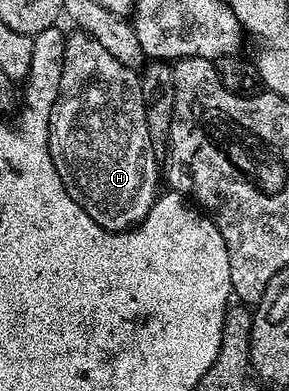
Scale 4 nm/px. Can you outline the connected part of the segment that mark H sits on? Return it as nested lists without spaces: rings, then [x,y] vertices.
[[[80,31],[70,32],[65,39],[63,75],[59,79],[59,95],[51,107],[49,120],[49,150],[55,171],[59,179],[63,179],[71,199],[75,199],[75,203],[79,203],[79,207],[83,207],[83,211],[107,231],[122,233],[124,229],[138,225],[158,200],[159,159],[147,127],[138,70],[119,63],[115,55]]]

